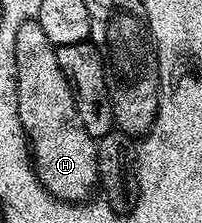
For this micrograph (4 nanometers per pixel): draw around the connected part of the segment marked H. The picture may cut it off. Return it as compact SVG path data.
M24 20L16 29L17 111L21 119L21 127L27 136L35 174L38 175L43 188L52 197L58 197L61 201L83 203L96 192L99 184L97 141L96 138L89 135L89 131L85 131L85 126L81 124L81 115L77 115L77 103L73 99L73 91L61 71L61 63L57 63L56 48L56 45L49 43L49 39L45 39L45 31L41 31L38 20Z

